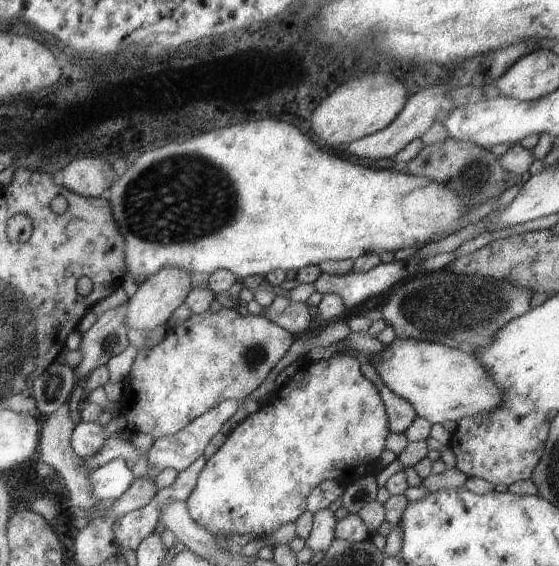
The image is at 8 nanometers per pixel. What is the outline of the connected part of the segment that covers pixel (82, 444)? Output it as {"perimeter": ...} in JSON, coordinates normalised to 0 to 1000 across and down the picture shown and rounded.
{"perimeter":[[[140,746],[125,763],[125,786],[141,809],[165,807],[193,776],[174,746]]]}

